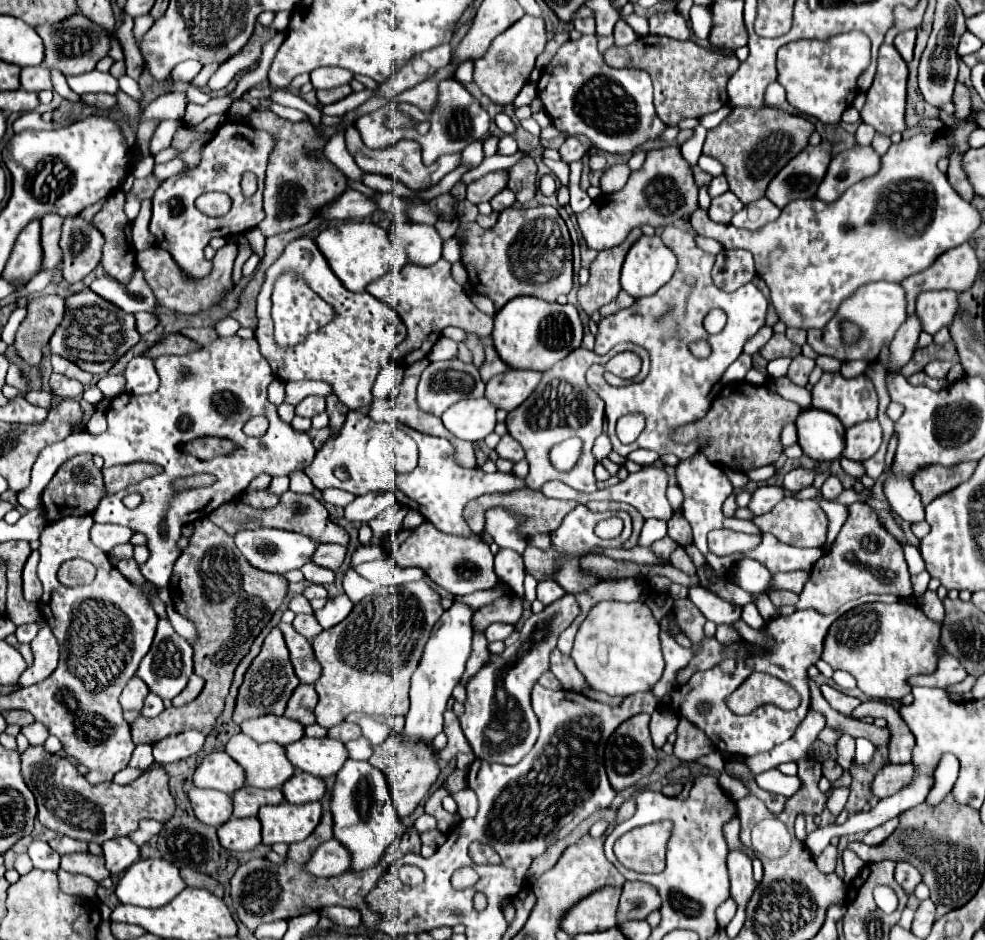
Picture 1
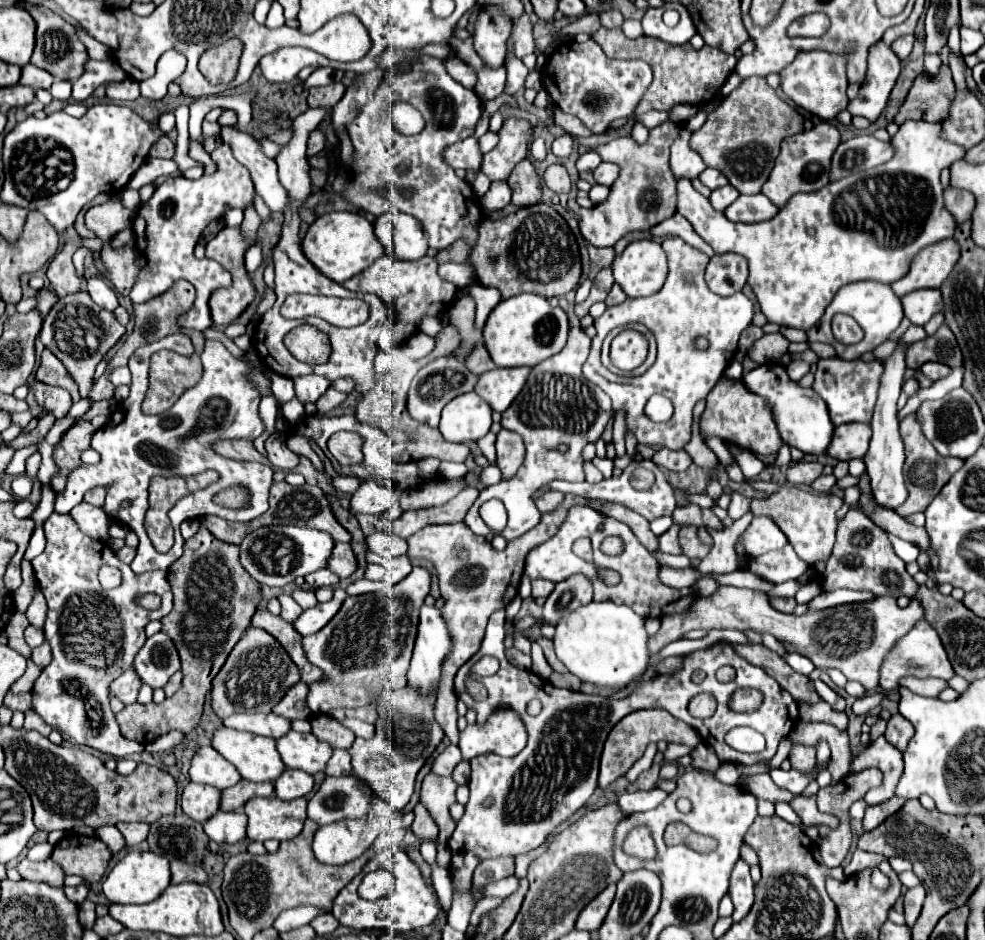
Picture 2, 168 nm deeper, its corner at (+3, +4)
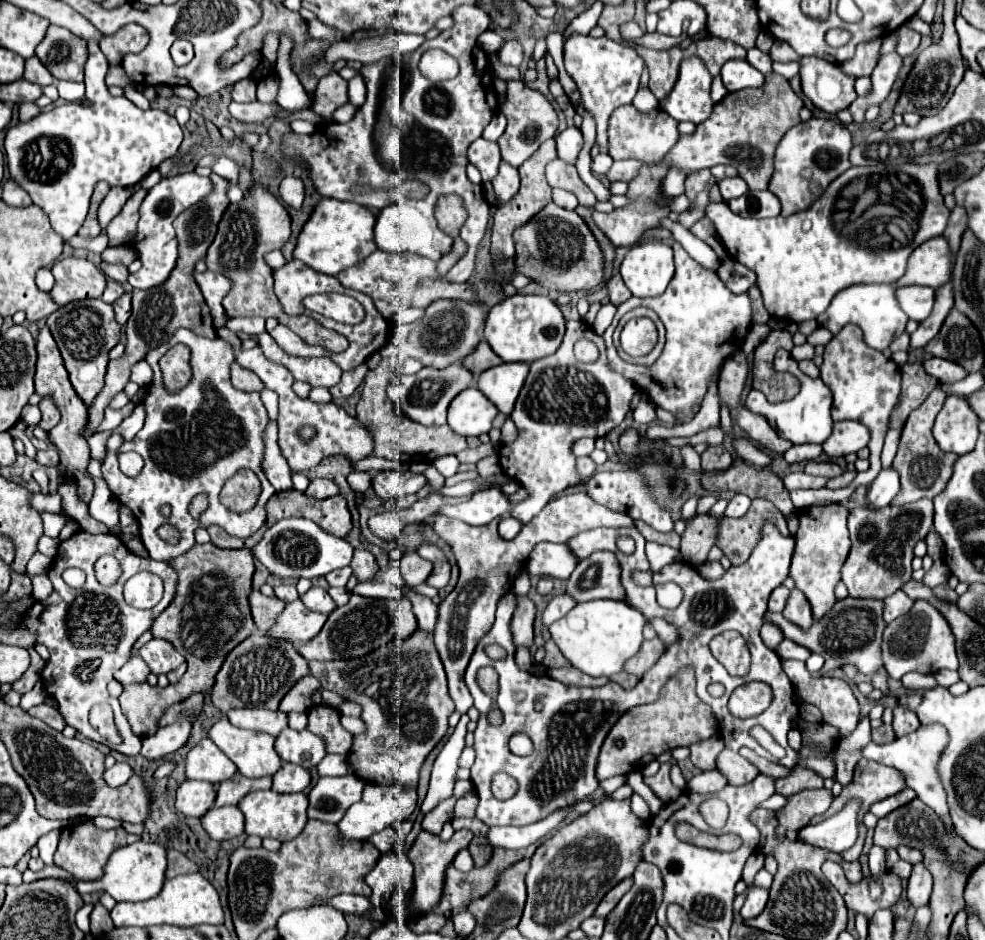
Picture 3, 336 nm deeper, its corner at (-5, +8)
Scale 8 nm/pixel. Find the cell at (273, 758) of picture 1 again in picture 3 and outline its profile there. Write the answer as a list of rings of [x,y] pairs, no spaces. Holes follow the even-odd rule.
[[[226,717],[212,725],[208,737],[244,777],[274,775],[282,765],[274,751],[274,737],[234,727]]]

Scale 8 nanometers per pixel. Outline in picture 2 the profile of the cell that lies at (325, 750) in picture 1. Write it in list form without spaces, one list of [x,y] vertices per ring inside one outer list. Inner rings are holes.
[[[290,731],[278,739],[278,751],[286,767],[302,769],[306,773],[320,773],[326,769],[332,757],[332,747],[326,741],[318,741],[312,733]]]

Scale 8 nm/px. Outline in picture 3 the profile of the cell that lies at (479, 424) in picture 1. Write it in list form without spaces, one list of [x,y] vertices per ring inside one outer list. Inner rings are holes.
[[[470,387],[452,399],[448,407],[448,425],[458,435],[478,437],[490,431],[496,413],[498,409],[494,403],[490,403],[482,391]]]

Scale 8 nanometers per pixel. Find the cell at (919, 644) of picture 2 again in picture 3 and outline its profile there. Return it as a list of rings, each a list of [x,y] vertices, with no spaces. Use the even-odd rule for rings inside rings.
[[[914,601],[914,607],[906,615],[886,625],[882,635],[882,663],[890,679],[902,679],[902,675],[910,671],[938,673],[940,669],[956,669],[958,659],[954,649],[954,635],[944,615],[928,601]]]

